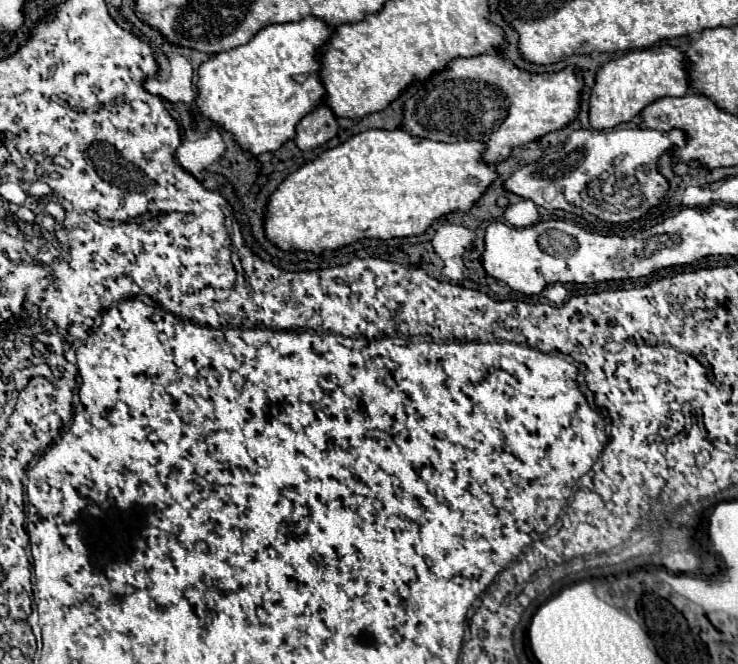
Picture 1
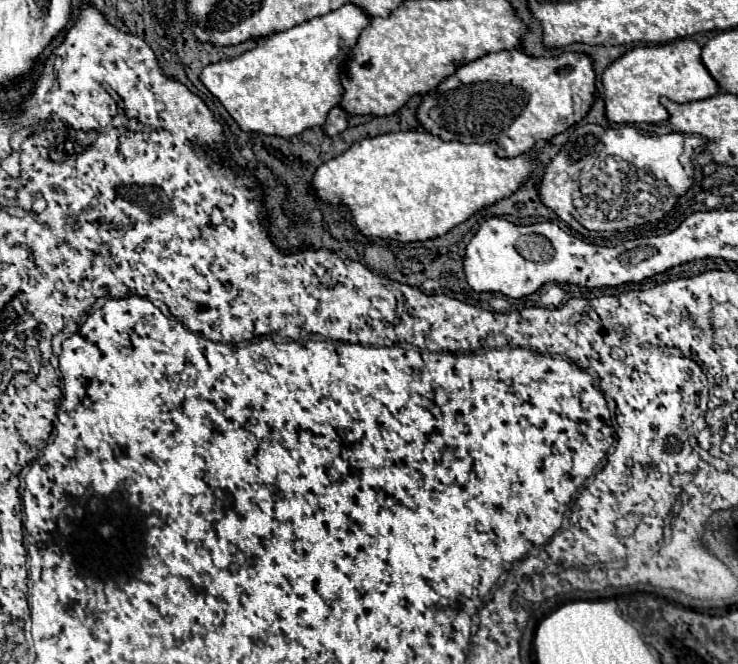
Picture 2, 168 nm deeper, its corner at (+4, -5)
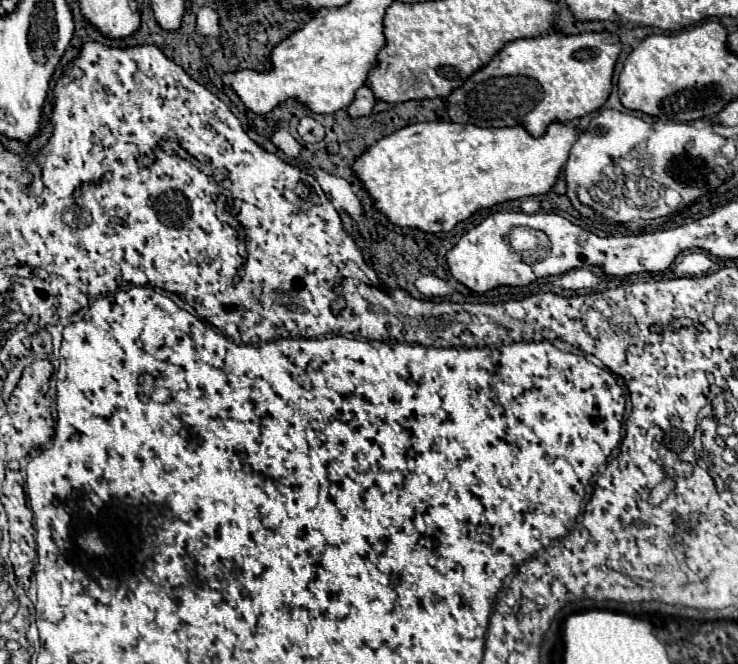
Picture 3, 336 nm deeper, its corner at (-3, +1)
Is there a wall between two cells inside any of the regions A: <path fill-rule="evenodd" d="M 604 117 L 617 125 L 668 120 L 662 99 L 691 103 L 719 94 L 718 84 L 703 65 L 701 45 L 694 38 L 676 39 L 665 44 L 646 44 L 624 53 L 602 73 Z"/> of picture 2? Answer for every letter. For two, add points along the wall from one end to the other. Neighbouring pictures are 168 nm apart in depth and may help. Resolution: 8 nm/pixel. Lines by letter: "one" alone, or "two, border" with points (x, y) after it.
A: one

